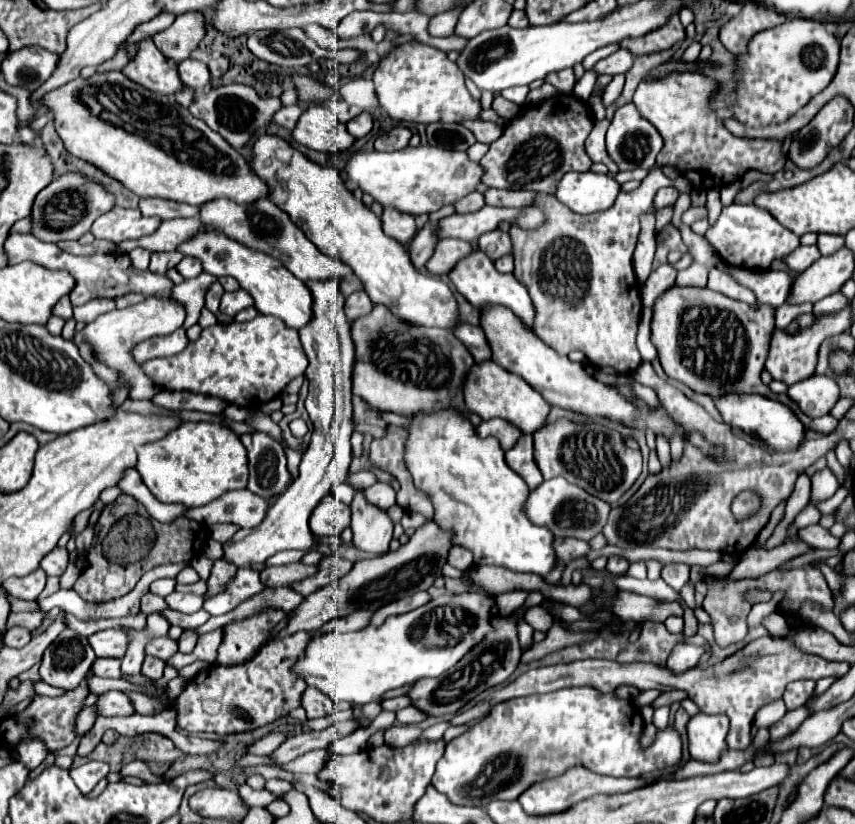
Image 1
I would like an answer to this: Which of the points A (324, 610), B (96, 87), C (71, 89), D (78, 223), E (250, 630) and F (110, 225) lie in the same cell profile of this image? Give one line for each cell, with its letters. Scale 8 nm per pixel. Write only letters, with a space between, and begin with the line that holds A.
A
B C
D
E
F

